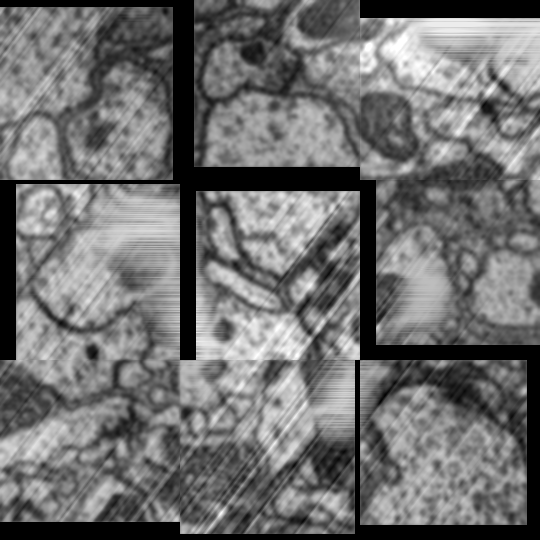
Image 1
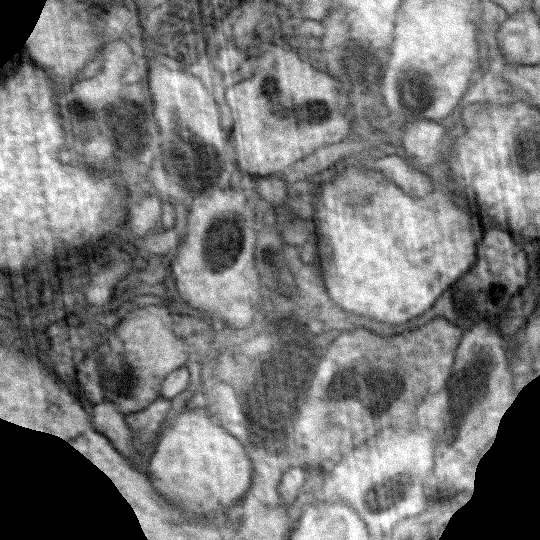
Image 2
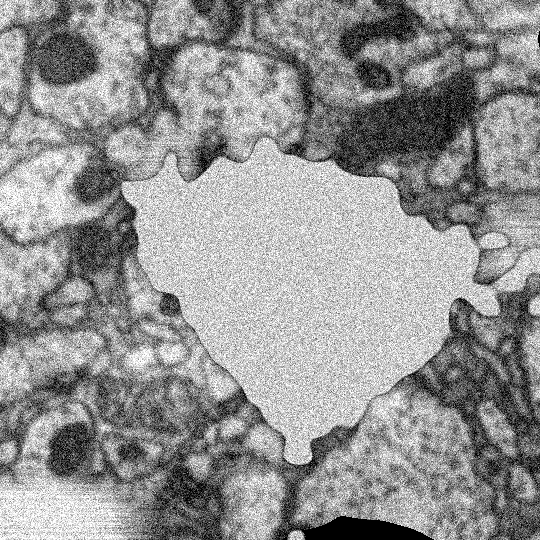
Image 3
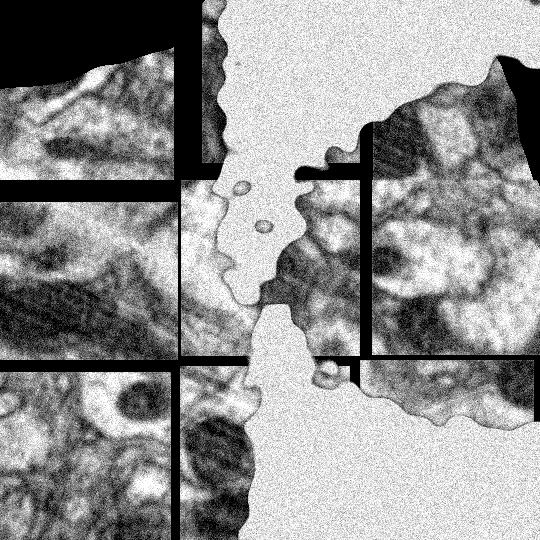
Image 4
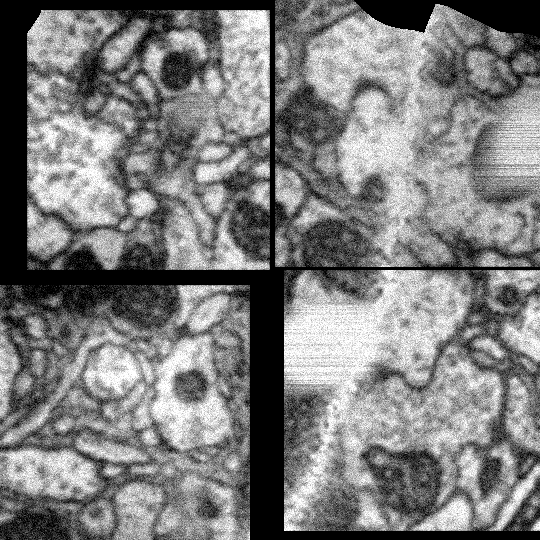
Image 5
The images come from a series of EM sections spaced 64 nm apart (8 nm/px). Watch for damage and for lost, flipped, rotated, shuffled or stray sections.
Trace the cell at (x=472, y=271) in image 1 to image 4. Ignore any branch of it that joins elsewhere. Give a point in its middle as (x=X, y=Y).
(x=60, y=428)

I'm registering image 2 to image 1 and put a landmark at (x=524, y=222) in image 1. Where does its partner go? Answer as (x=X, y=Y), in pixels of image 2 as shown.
(x=192, y=394)

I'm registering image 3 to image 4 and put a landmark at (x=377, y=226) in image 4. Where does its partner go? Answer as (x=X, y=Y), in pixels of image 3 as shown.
(x=99, y=143)

